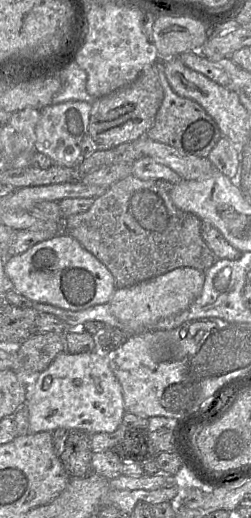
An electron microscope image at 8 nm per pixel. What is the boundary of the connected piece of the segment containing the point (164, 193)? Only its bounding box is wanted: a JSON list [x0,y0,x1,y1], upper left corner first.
[62,175,217,288]

